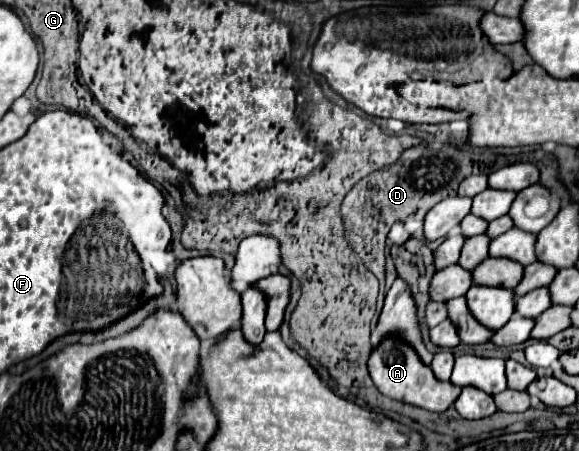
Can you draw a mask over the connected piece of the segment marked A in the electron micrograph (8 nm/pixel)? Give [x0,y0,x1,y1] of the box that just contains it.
[367,335,461,413]

